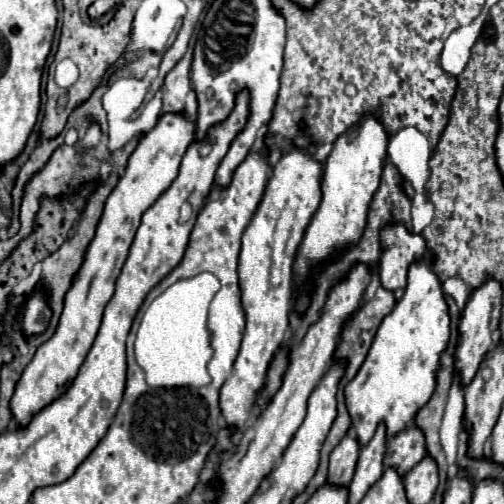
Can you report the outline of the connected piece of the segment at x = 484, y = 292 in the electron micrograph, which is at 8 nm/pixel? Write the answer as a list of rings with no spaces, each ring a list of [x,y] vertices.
[[[490,278],[482,286],[472,290],[468,304],[464,308],[462,322],[460,322],[460,346],[456,348],[456,366],[460,370],[464,384],[470,384],[470,380],[474,378],[484,354],[494,344],[494,330],[500,322],[500,310],[502,310],[502,284],[498,280]]]

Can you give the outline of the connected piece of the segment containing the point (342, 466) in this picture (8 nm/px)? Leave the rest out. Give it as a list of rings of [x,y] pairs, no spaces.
[[[346,434],[342,442],[330,454],[330,468],[328,468],[328,482],[338,486],[348,486],[352,482],[356,462],[360,454],[360,442],[356,436]]]

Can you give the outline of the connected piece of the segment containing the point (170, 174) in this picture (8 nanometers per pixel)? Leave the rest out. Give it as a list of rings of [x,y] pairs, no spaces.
[[[168,112],[160,116],[156,126],[140,138],[118,186],[112,190],[110,198],[106,200],[104,216],[98,224],[94,240],[88,246],[84,264],[78,276],[74,278],[72,288],[66,294],[64,312],[60,316],[60,324],[54,336],[36,350],[34,358],[22,372],[22,378],[18,380],[16,392],[10,400],[10,410],[16,426],[20,428],[26,426],[42,408],[58,400],[72,386],[96,338],[104,308],[114,294],[116,278],[128,258],[130,246],[134,242],[134,234],[140,226],[140,218],[178,176],[182,156],[186,154],[194,138],[196,138],[196,120],[186,118],[184,112],[174,112],[174,114]]]

